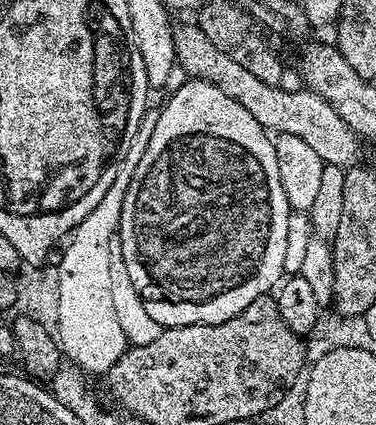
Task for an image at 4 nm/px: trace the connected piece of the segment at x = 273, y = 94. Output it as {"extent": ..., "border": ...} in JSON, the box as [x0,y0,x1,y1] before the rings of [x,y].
{"extent":[173,23,360,169],"border":[[[176,23],[173,29],[173,46],[178,67],[182,71],[184,68],[188,77],[209,82],[217,86],[217,90],[229,94],[233,102],[241,102],[241,106],[245,106],[245,110],[249,110],[249,114],[253,114],[253,118],[257,118],[259,125],[266,128],[268,133],[284,132],[302,138],[324,164],[332,164],[341,169],[354,165],[360,159],[360,137],[343,121],[341,114],[333,110],[328,100],[310,90],[289,93],[279,88],[278,84],[261,82],[261,78],[256,78],[250,70],[245,70],[245,66],[233,62],[229,54],[217,50],[217,46],[213,46],[213,42],[209,42],[207,35],[200,30],[198,23]]]}

